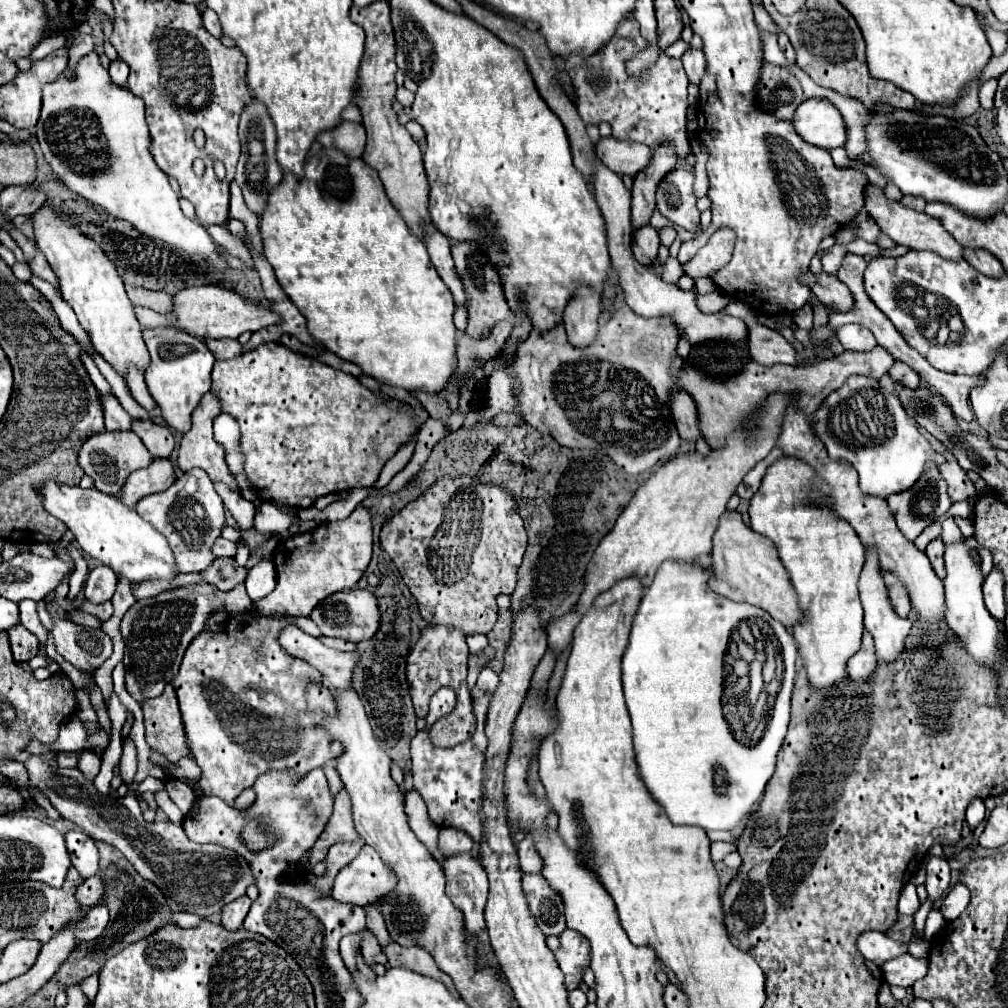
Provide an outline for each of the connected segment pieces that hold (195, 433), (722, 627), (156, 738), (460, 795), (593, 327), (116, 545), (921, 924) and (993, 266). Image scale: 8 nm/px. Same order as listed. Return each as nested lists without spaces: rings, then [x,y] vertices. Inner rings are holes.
[[[209,391],[201,399],[201,405],[193,411],[193,425],[191,425],[191,429],[181,439],[181,447],[179,447],[181,451],[179,451],[179,457],[177,457],[177,465],[179,465],[181,471],[191,471],[191,469],[199,467],[199,469],[203,469],[209,475],[209,479],[213,483],[225,483],[233,491],[239,491],[237,483],[235,483],[235,477],[233,477],[233,473],[227,467],[225,449],[221,449],[221,445],[213,437],[213,419],[217,415],[221,415],[221,401],[219,401],[219,397],[213,391]]]
[[[665,561],[661,565],[661,569],[657,571],[653,583],[645,589],[645,595],[641,597],[641,605],[633,617],[633,627],[631,627],[631,635],[629,635],[629,643],[625,647],[625,655],[623,655],[623,693],[625,693],[625,701],[627,701],[627,709],[629,709],[629,715],[631,715],[631,721],[633,721],[633,749],[635,749],[635,761],[637,761],[637,767],[639,767],[639,775],[647,787],[647,791],[651,793],[651,797],[663,807],[663,811],[667,813],[667,817],[673,821],[673,823],[679,823],[679,825],[697,825],[705,831],[731,831],[733,827],[745,823],[755,807],[755,803],[759,803],[759,799],[763,797],[763,791],[765,791],[765,785],[767,781],[771,779],[773,771],[775,771],[775,757],[781,749],[781,743],[785,739],[787,728],[790,721],[790,707],[791,696],[796,680],[796,660],[797,660],[797,647],[795,647],[795,641],[793,637],[787,633],[787,629],[775,621],[765,611],[761,609],[751,609],[747,607],[745,603],[733,603],[731,599],[727,597],[721,597],[717,593],[713,593],[709,587],[707,587],[707,579],[709,579],[709,571],[703,571],[699,565],[689,565],[689,563],[675,563],[675,561]],[[741,621],[747,621],[751,625],[751,631],[755,635],[755,645],[759,649],[773,649],[775,651],[775,657],[783,661],[783,681],[781,681],[780,690],[776,695],[773,705],[773,715],[768,717],[767,731],[761,741],[753,747],[753,749],[745,749],[745,745],[741,745],[731,733],[730,725],[725,720],[723,713],[723,680],[724,680],[724,660],[725,651],[727,651],[729,638],[735,628],[740,625]],[[717,769],[725,769],[727,771],[727,777],[725,777],[725,789],[723,791],[717,791],[715,787],[715,771]]]
[[[165,685],[161,697],[143,701],[141,707],[145,715],[145,739],[149,747],[163,753],[171,763],[177,763],[183,757],[183,749],[189,749],[189,745],[173,685]]]
[[[489,663],[483,665],[479,671],[479,679],[475,685],[475,717],[477,717],[477,731],[473,737],[461,745],[439,749],[433,747],[427,737],[427,727],[431,727],[439,717],[449,715],[457,705],[457,695],[453,687],[441,687],[431,697],[429,703],[429,715],[425,717],[427,725],[425,729],[417,731],[417,735],[411,739],[411,759],[413,759],[413,787],[423,797],[429,819],[437,827],[453,827],[459,831],[465,831],[473,837],[475,843],[481,841],[481,807],[483,807],[483,765],[485,765],[485,749],[487,749],[487,737],[485,737],[485,717],[489,709],[489,701],[493,699],[493,693],[499,685],[499,675],[491,669]]]
[[[579,289],[577,297],[569,301],[565,307],[563,325],[567,331],[567,339],[573,347],[585,349],[595,341],[601,317],[601,295],[591,289]]]
[[[47,481],[41,487],[45,509],[61,519],[75,535],[83,553],[109,565],[117,575],[129,581],[173,581],[179,573],[173,561],[173,551],[165,537],[149,527],[135,509],[119,503],[115,497],[105,495],[97,489],[81,489],[69,485],[57,485]]]
[[[927,899],[914,915],[915,932],[922,935],[924,933],[925,921],[929,911],[932,909],[931,901]]]
[[[965,249],[965,261],[969,261],[979,273],[983,273],[987,277],[1003,277],[1005,275],[1003,265],[989,251]]]

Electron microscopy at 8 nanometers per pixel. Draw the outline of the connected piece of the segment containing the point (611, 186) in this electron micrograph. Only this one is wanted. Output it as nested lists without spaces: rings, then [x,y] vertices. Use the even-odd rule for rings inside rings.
[[[599,157],[593,159],[593,195],[607,223],[607,245],[613,261],[613,269],[619,277],[619,285],[625,295],[625,303],[641,317],[665,317],[671,319],[679,331],[681,339],[687,339],[691,345],[709,341],[709,339],[725,339],[737,347],[747,347],[747,327],[741,319],[731,317],[723,311],[703,313],[697,307],[695,291],[683,291],[677,283],[665,283],[659,275],[651,273],[647,267],[639,265],[631,253],[631,191],[625,189],[621,177],[605,167]]]

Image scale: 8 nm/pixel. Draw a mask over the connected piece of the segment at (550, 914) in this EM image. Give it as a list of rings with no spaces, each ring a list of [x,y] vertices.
[[[541,873],[527,875],[527,905],[545,935],[559,935],[565,929],[561,895],[551,889]]]

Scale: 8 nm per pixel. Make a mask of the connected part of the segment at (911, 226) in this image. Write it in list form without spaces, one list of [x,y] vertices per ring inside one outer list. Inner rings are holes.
[[[869,185],[865,191],[865,209],[875,219],[875,223],[881,227],[881,231],[887,237],[891,237],[897,245],[905,245],[915,251],[933,251],[947,261],[961,261],[963,259],[963,247],[957,245],[957,241],[941,227],[941,223],[927,217],[925,213],[917,213],[913,209],[907,209],[907,207],[899,205],[897,201],[889,201],[883,195],[883,191],[873,185]]]

